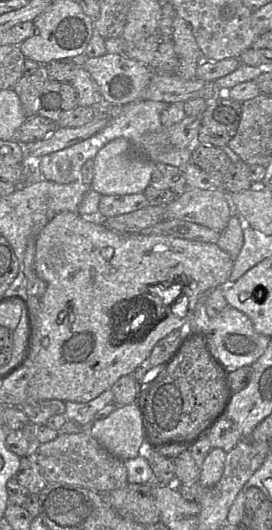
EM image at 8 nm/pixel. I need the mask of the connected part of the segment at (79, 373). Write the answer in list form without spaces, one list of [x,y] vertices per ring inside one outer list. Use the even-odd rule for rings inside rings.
[[[78,212],[56,214],[36,238],[35,272],[45,281],[46,291],[39,300],[27,358],[26,365],[31,365],[28,399],[86,403],[97,398],[122,376],[132,374],[160,339],[190,325],[199,296],[208,289],[226,286],[233,265],[234,260],[216,243],[159,234],[117,233],[84,219]],[[174,281],[182,283],[180,299],[188,300],[189,305],[155,325],[155,309],[146,294],[150,286]],[[145,308],[150,313],[147,321]],[[139,312],[143,326],[139,326],[133,340],[122,337],[125,326],[130,336],[135,333],[129,329],[128,315],[139,316]]]

